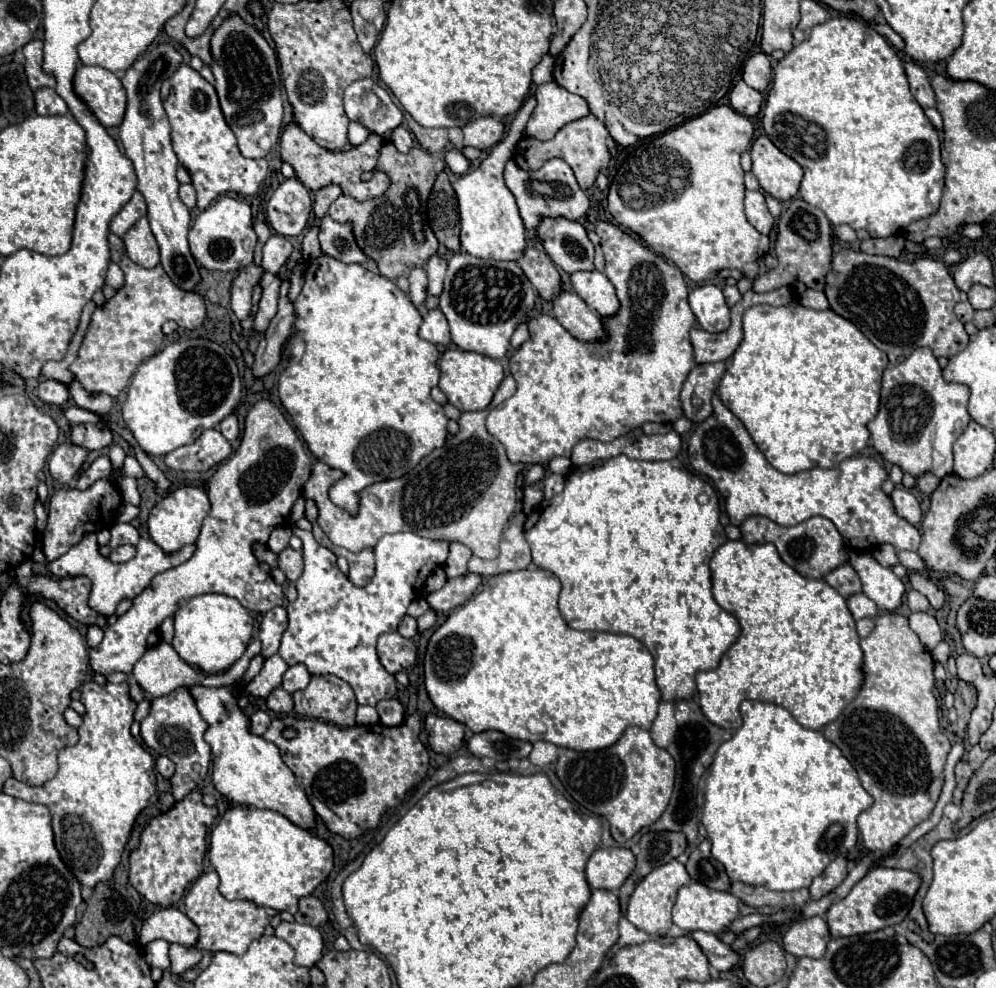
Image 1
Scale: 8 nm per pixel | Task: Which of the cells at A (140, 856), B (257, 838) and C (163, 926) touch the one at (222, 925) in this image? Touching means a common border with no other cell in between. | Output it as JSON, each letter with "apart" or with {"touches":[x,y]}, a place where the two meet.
{"A":{"touches":[191,883]},"B":{"touches":[238,899]},"C":{"touches":[192,923]}}

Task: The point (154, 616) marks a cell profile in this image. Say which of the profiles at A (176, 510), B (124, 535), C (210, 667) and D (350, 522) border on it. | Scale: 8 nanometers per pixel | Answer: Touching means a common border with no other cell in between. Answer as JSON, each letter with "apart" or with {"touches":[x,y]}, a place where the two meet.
{"A":{"touches":[207,513]},"B":"apart","C":{"touches":[216,593]},"D":{"touches":[307,477]}}

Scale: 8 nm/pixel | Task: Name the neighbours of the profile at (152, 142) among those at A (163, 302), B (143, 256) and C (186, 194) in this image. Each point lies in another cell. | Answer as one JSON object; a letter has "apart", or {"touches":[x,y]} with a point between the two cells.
{"A":{"touches":[174,281]},"B":{"touches":[154,238]},"C":{"touches":[182,200]}}

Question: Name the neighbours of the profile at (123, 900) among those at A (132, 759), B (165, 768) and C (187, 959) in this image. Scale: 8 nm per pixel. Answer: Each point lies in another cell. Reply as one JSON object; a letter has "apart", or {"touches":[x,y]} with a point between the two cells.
{"A":{"touches":[105,880]},"B":"apart","C":"apart"}

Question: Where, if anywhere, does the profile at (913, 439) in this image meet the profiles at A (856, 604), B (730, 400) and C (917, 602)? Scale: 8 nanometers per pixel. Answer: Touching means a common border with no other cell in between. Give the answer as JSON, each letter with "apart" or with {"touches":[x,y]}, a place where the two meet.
{"A":"apart","B":{"touches":[878,406]},"C":"apart"}

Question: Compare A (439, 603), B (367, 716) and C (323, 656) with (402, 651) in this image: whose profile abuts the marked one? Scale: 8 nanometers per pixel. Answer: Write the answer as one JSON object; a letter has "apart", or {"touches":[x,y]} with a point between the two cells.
{"A":"apart","B":"apart","C":{"touches":[377,653]}}

